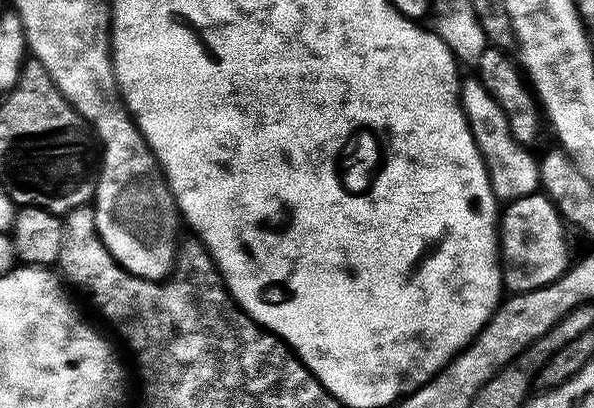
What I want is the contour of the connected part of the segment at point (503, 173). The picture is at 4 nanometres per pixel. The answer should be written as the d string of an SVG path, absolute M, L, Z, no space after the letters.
M478 77L462 79L459 88L459 104L463 107L463 115L467 118L471 136L481 152L483 162L487 165L487 175L496 199L506 204L536 193L541 186L540 159L538 157L535 159L526 145L513 138L506 112L501 109L498 100L483 87Z

